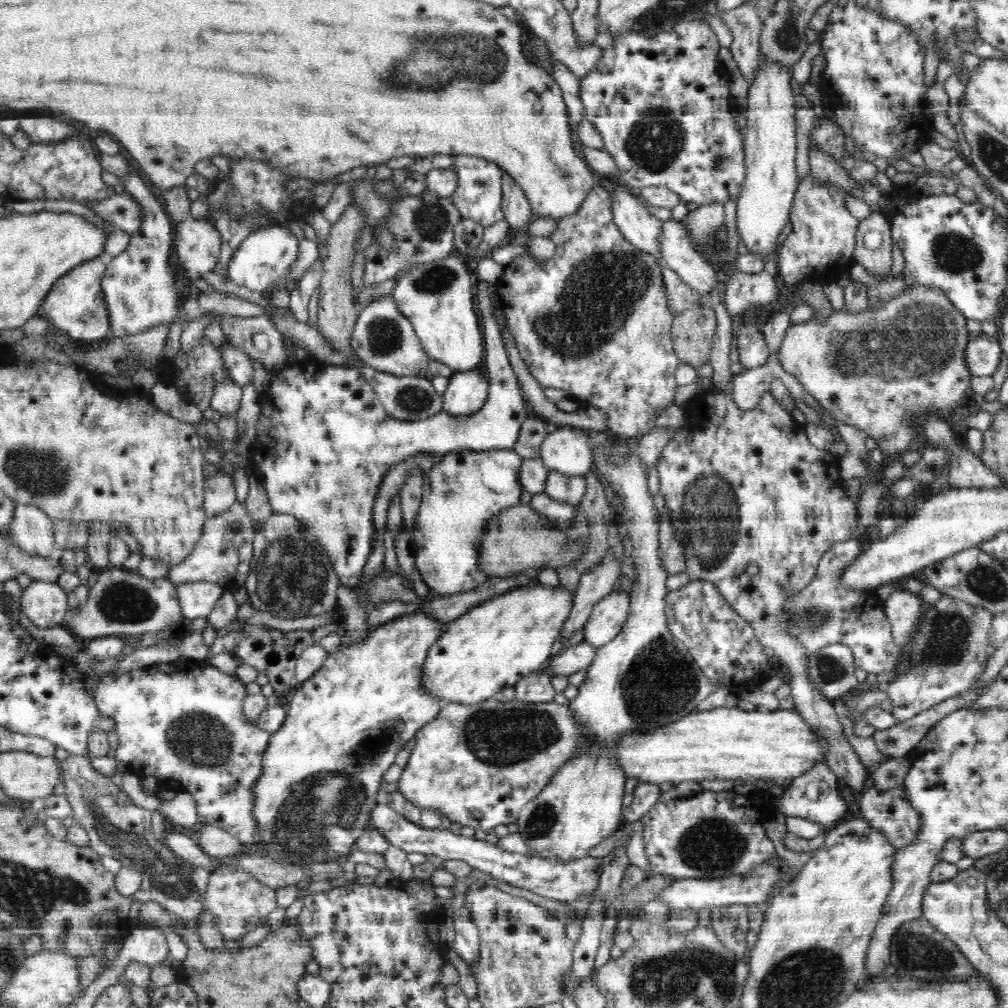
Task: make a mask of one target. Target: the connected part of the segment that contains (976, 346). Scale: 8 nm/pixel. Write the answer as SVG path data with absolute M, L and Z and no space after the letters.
M975 335L966 346L964 355L970 375L992 377L1000 366L1002 347L997 338Z

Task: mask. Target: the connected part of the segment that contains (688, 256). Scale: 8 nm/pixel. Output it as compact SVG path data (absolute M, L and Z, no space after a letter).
M673 218L664 221L657 243L662 265L676 271L682 281L701 295L724 282L723 272L716 271L714 265L696 248L683 222Z

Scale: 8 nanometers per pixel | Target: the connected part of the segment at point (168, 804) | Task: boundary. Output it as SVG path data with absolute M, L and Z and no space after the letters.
M178 792L171 801L162 801L158 807L167 824L181 824L190 828L199 827L196 801L194 795L188 792Z

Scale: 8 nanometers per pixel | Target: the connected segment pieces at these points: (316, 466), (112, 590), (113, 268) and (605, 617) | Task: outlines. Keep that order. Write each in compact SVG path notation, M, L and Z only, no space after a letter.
M479 281L477 283L476 299L478 299L478 312L480 312L480 322L482 322L482 333L484 333L484 353L486 354L486 376L488 377L488 398L482 408L476 414L466 416L454 416L444 411L425 418L419 421L403 421L398 420L396 417L391 417L382 406L380 400L378 400L377 394L374 392L372 385L368 383L362 376L362 373L358 371L358 368L354 366L326 366L314 374L310 372L304 372L302 368L288 368L288 370L282 369L278 376L275 376L269 384L278 384L278 406L274 402L268 400L268 418L262 416L260 422L257 424L257 436L256 442L253 446L253 454L255 456L254 463L256 464L257 473L260 480L264 483L264 489L269 498L269 503L273 508L274 513L284 513L287 515L295 516L302 528L308 530L313 536L320 542L320 545L326 550L326 556L331 561L332 568L334 568L334 574L338 576L339 583L342 586L353 587L363 581L364 566L368 562L368 556L370 551L374 548L374 542L376 542L376 529L372 524L372 509L377 495L380 483L387 472L396 466L396 463L400 461L411 459L416 453L438 453L439 455L445 455L452 451L493 451L499 449L513 449L516 444L517 437L520 434L522 422L526 420L528 412L523 403L522 389L518 387L517 376L515 375L513 366L508 358L508 353L504 348L503 332L501 332L501 326L499 326L496 317L494 317L494 311L492 311L492 296L495 294L495 287L492 287L487 281Z
M111 566L99 572L98 582L88 590L88 600L74 612L68 611L61 625L78 640L162 632L185 618L176 585L167 579L149 580L137 572Z
M128 166L128 174L122 181L125 191L134 197L144 211L140 228L130 236L130 246L117 257L111 257L101 280L104 300L109 314L110 336L130 336L148 331L157 324L171 325L178 316L178 291L174 275L172 224L168 213L156 196L142 182L143 177Z
M612 592L602 598L584 625L584 641L598 650L622 630L630 613L631 596L626 592Z

